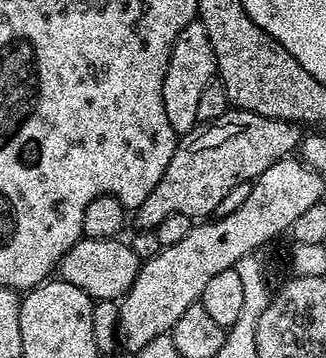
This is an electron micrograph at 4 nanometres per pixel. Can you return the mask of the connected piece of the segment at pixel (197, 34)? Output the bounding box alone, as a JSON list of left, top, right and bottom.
[164,18,216,134]

